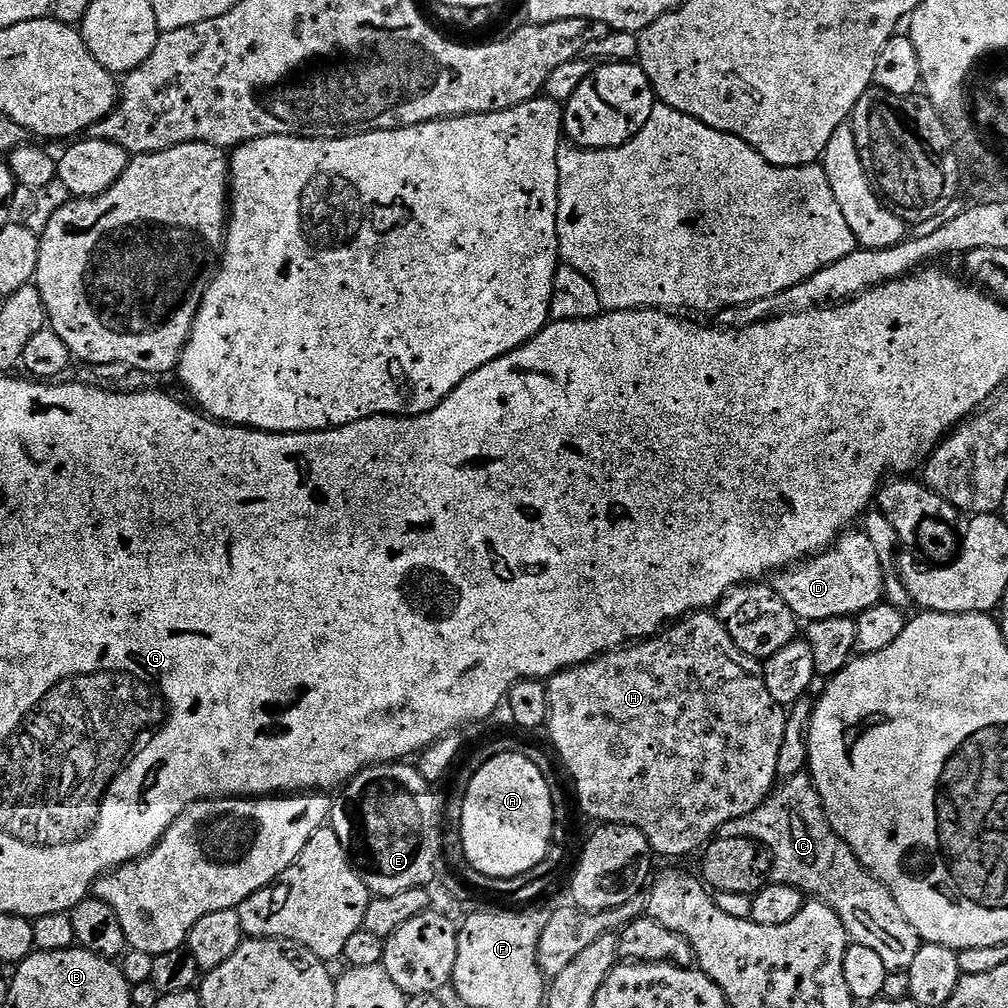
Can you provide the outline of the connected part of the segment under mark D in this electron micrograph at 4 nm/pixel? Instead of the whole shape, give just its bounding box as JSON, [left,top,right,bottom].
[770,531,884,622]

